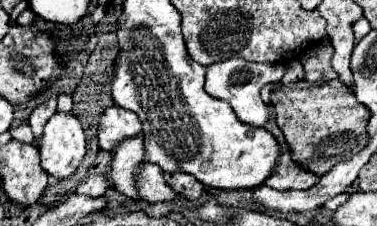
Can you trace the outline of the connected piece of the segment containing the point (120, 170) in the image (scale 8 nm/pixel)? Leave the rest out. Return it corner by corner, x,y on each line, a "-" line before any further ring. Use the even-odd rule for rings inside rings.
143,136
129,138
113,150
113,164
111,164
109,178
113,182
113,188
131,200
141,198
135,188
135,172
137,172
137,166
145,162
143,156
145,156

